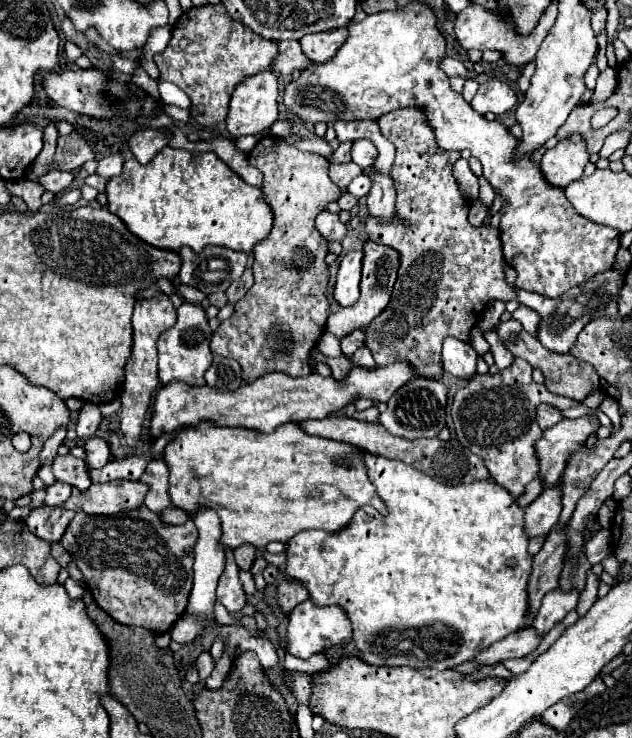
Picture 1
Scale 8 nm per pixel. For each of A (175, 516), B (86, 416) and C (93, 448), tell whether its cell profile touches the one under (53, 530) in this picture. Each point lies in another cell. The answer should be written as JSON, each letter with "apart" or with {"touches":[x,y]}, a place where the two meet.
{"A":"apart","B":"apart","C":"apart"}

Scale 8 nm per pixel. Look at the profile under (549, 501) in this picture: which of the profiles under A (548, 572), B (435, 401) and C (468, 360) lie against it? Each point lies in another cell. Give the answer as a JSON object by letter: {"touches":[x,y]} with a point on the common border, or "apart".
{"A":{"touches":[551,529]},"B":"apart","C":"apart"}

